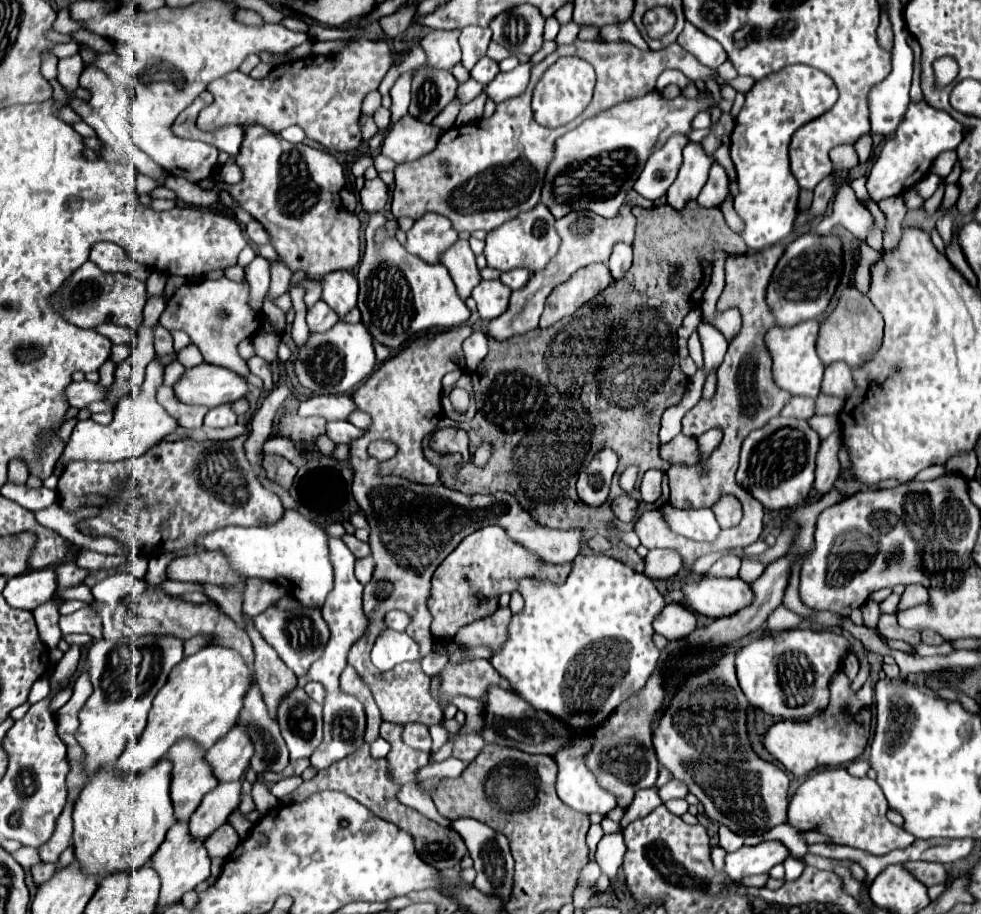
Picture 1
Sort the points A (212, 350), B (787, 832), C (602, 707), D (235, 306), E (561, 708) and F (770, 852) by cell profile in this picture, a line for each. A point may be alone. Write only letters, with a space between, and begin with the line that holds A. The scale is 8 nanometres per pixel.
A D
B
C E
F

